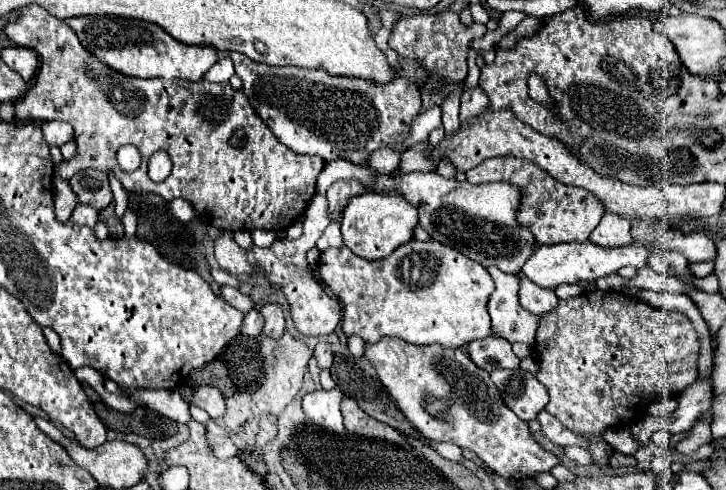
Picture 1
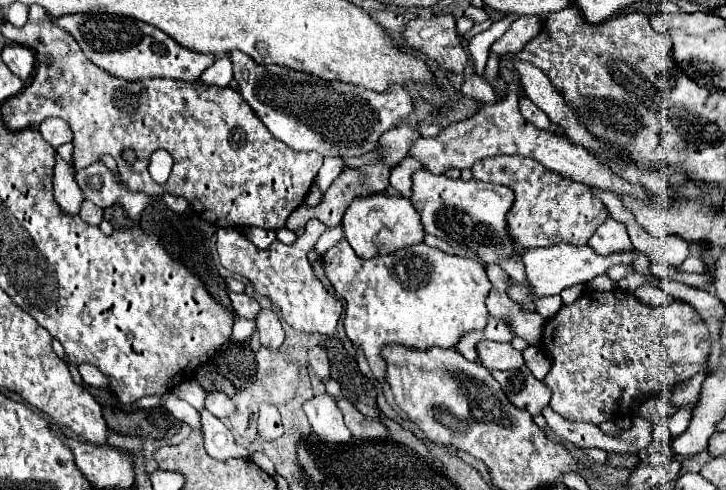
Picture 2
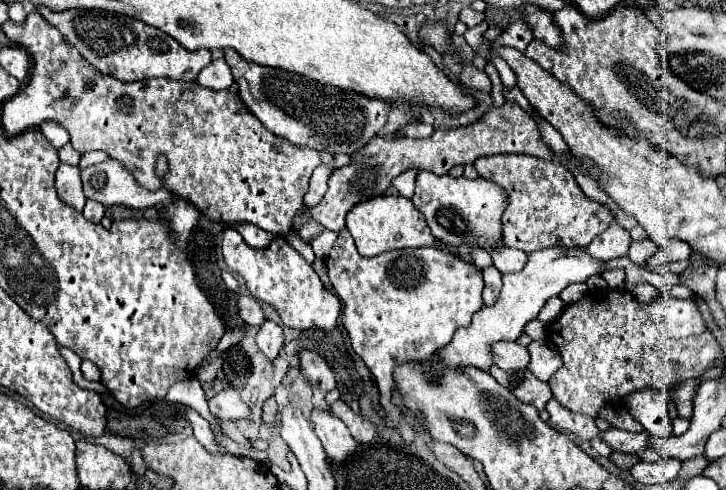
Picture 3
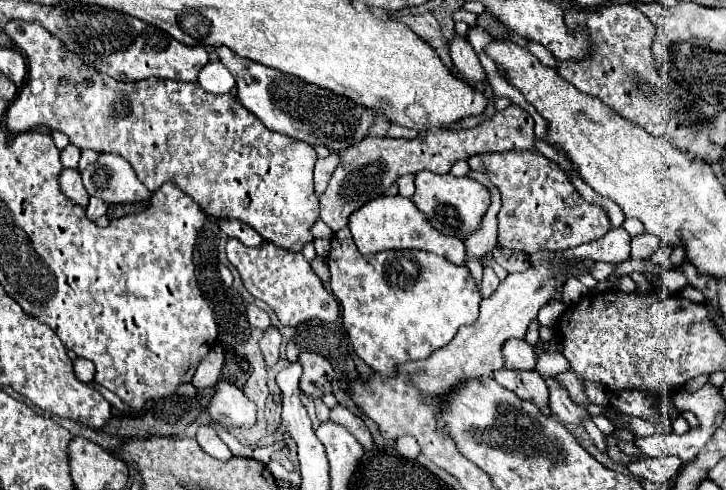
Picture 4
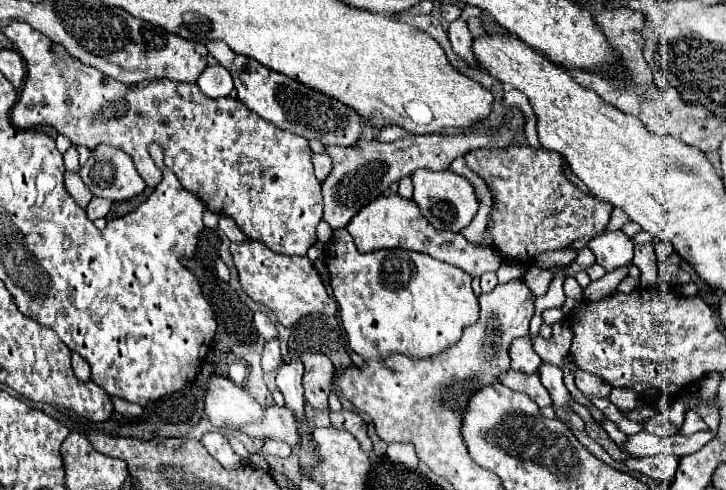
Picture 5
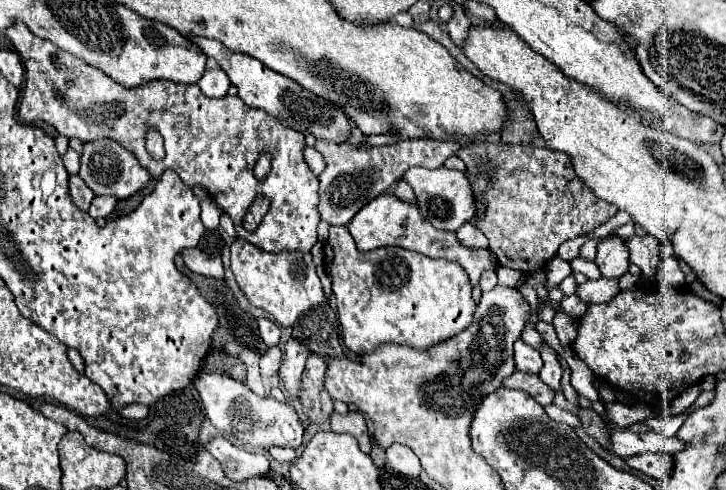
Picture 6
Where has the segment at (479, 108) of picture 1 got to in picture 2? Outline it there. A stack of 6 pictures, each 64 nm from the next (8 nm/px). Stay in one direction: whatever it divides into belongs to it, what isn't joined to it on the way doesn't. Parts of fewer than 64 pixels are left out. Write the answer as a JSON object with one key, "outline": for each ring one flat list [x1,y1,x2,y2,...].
{"outline":[[468,76,466,82,462,84,462,94,466,94,466,98,478,102,478,104,494,104,496,96,494,90,488,86,488,82,482,76]]}

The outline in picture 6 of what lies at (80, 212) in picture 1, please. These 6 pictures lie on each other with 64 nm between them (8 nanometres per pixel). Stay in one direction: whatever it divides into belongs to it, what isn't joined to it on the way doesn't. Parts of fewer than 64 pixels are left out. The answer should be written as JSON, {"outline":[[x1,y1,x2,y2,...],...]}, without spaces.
{"outline":[[96,196,92,200,92,204,90,204,88,214,92,218,106,218,114,210,114,204,116,204,116,198,114,196]]}

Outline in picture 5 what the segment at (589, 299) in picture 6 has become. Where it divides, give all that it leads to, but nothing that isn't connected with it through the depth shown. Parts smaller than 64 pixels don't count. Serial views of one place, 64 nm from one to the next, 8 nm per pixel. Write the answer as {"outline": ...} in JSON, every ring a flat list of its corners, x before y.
{"outline":[[630,264,624,266,624,268,620,268,620,270,612,270,612,272,608,272,606,276,602,276,600,280,592,282,588,288,584,288,584,296,586,296,588,300,600,300,600,298,604,298,604,296,614,294,614,292,616,292,616,286,620,284,620,280,622,280,624,276,628,276,628,268,630,268]]}

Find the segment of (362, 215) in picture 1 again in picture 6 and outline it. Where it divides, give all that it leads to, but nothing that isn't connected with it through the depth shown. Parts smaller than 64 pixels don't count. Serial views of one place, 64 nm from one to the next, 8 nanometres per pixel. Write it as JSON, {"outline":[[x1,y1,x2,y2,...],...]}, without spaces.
{"outline":[[380,194,378,198,374,198,372,202,368,202,358,214,356,218,352,218,352,222,348,224,348,230,356,242,356,248,360,252,368,252,380,246,400,246,406,250,414,250,420,252,424,256,430,258,444,258,450,262,458,262,466,274,470,276,472,286,478,284,480,276,484,270,494,270,498,268,496,256,488,250,488,248,466,248,460,244,460,240,456,238,454,232,444,232,444,230,436,230,420,212,418,206,412,202,404,202,394,194]]}

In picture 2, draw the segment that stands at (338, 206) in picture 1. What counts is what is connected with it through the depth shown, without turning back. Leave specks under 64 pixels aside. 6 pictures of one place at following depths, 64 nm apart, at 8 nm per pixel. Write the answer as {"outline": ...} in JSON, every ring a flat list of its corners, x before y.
{"outline":[[368,164,368,166,360,166,360,168,350,168,346,170,344,174,340,174,332,186,328,188,328,192,324,194,322,202,311,208,301,205,299,206,288,218,286,227,291,231,296,231,299,228,303,228,310,218,318,218,326,224,326,226,338,226,342,222,342,216,346,212,346,208,350,206,350,202,354,200,354,196,370,196,370,194,376,194,376,192,382,192,386,186,388,186,388,176,390,176,390,170,388,166,384,164]]}

